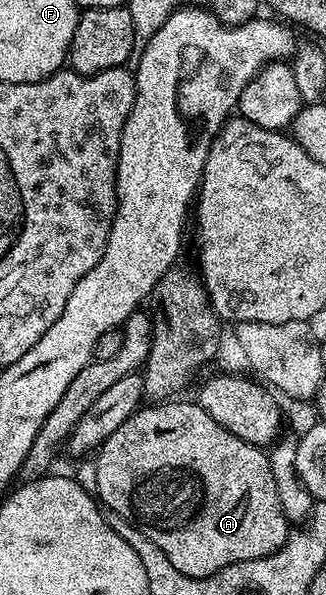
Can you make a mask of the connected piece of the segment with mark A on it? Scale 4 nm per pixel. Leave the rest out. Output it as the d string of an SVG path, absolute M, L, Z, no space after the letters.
M165 400L138 408L95 454L96 497L106 511L123 516L155 548L159 548L192 578L210 578L215 572L236 562L250 562L271 556L285 544L291 524L285 518L277 495L277 481L271 472L269 455L264 449L223 428L196 401Z

